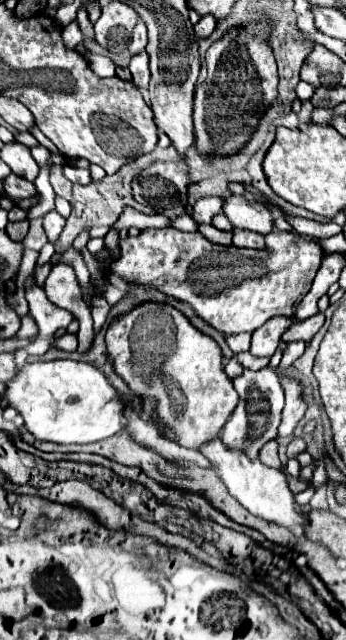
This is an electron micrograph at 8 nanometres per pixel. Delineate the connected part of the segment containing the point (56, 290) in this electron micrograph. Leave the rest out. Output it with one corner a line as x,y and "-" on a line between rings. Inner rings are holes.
54,265
50,275
46,277
44,291
48,301
52,301
56,307
68,309
78,317
80,321
78,351
86,353
92,347
92,339
94,339
92,315
88,305
82,301
82,293
80,293
80,285
74,275
74,269
70,265

